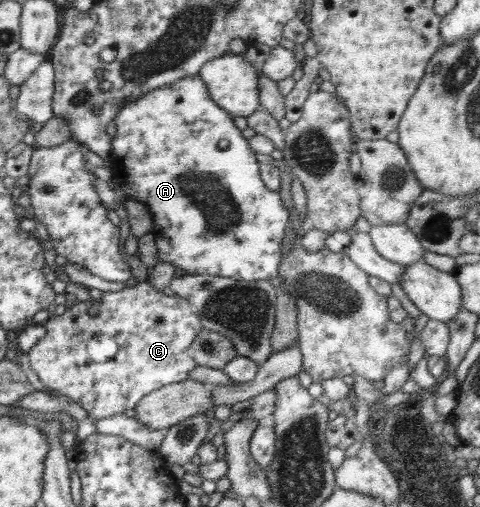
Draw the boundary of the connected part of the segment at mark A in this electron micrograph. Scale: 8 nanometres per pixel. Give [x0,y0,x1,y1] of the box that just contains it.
[107,74,290,281]

